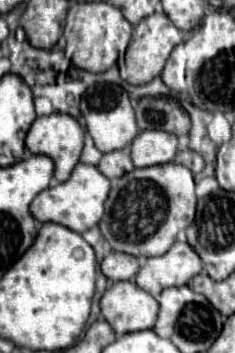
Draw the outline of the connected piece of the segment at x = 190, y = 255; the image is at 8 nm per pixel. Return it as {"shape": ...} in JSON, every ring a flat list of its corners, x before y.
{"shape":[[177,241,165,255,149,257,139,269,135,283,155,297,167,287,187,285,201,269,201,257,191,249,191,245]]}

